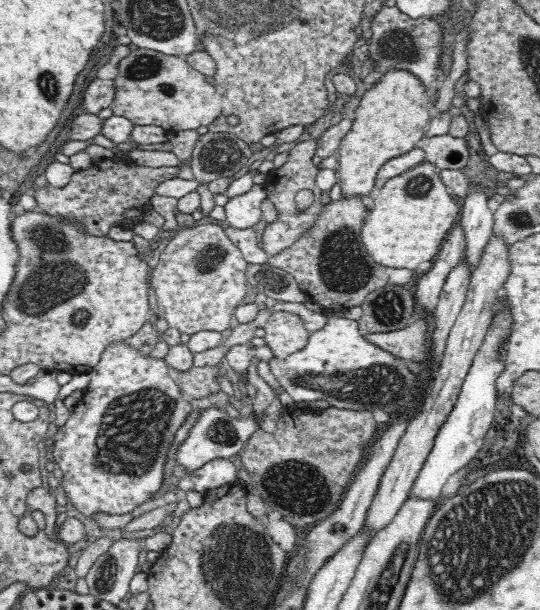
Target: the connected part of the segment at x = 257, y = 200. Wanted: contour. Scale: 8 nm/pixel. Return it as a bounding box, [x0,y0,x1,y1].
[224,184,267,229]

